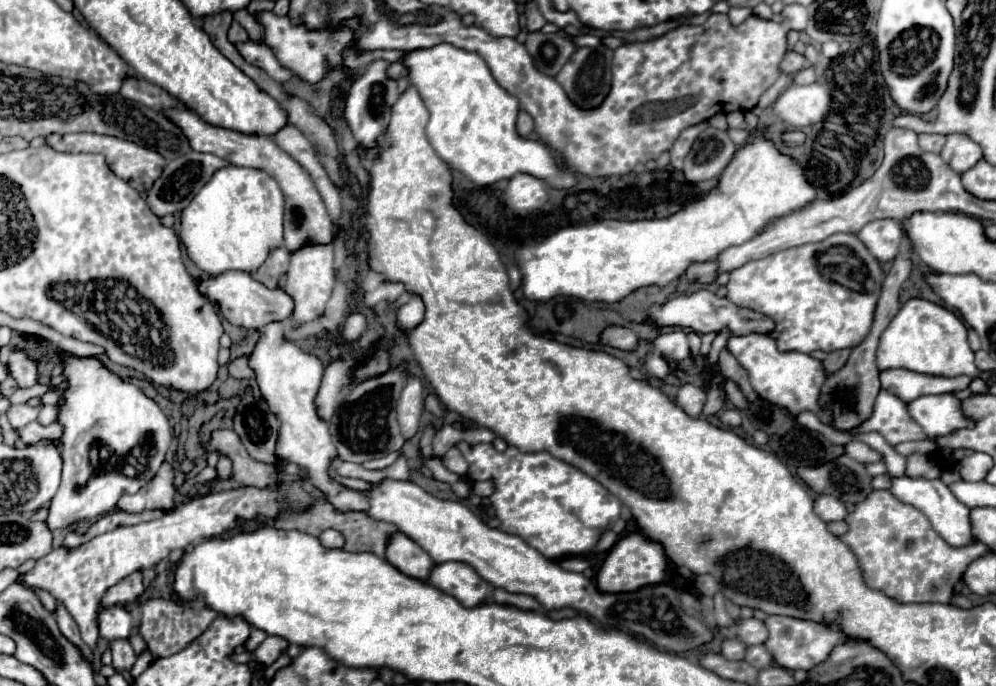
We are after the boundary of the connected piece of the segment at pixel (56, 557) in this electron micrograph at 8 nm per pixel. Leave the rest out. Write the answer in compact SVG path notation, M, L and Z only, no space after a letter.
M300 480L294 482L280 482L276 488L256 488L256 486L242 486L232 488L226 492L208 494L204 498L196 498L182 508L176 508L172 514L164 514L158 520L142 522L136 526L120 526L112 532L100 534L80 546L78 550L66 550L64 546L54 548L46 558L36 560L36 566L30 574L22 576L22 580L30 586L38 586L48 590L58 602L62 602L72 618L76 620L82 640L90 650L98 644L98 626L96 614L100 610L102 594L132 574L134 570L154 568L158 562L166 560L170 552L180 548L194 548L204 540L218 538L224 532L230 532L240 526L240 522L248 522L254 518L276 520L282 512L302 514L314 506L314 496L304 488Z

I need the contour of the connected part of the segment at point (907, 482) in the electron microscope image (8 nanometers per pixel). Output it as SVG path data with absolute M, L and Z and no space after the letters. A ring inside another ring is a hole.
M902 476L902 478L892 478L892 488L890 492L906 502L906 504L912 504L916 506L918 510L922 510L928 520L932 522L932 528L954 548L960 548L960 546L970 546L976 542L974 534L972 534L972 522L970 522L970 508L966 504L962 504L960 500L956 500L956 496L950 492L948 484L942 480L942 478L936 478L936 480L924 480L924 478L908 478L908 476Z

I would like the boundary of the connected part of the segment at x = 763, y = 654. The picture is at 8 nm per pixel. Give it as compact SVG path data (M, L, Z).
M750 646L744 660L746 660L748 664L752 664L756 670L766 670L766 668L770 668L772 662L774 662L772 654L770 654L764 646Z

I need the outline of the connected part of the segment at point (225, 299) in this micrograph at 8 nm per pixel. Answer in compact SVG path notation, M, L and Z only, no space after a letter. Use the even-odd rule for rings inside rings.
M226 272L226 274L220 274L218 278L210 276L206 282L200 282L200 292L206 294L212 302L218 302L220 312L234 326L260 330L270 322L288 320L294 312L294 300L290 294L286 294L280 288L274 288L274 290L266 288L252 274L246 274L246 272Z

